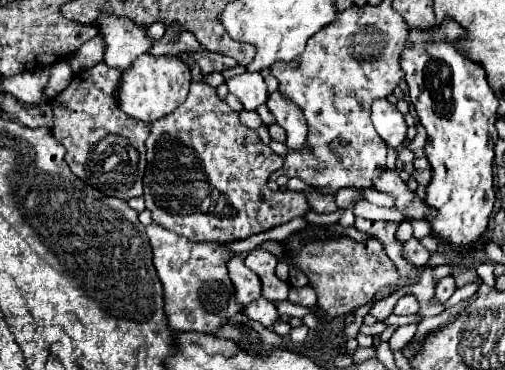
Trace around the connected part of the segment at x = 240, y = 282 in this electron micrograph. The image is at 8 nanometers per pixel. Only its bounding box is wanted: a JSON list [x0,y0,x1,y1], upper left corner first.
[227,252,263,308]

